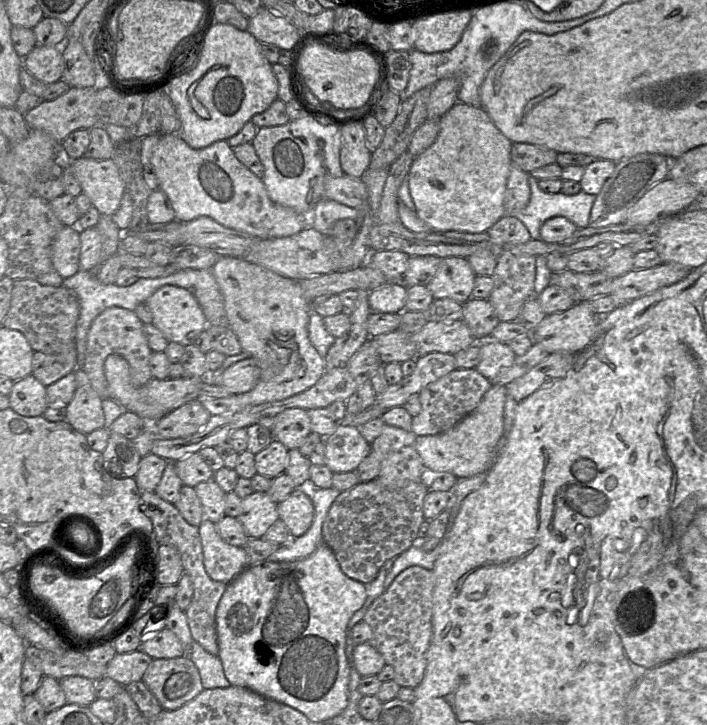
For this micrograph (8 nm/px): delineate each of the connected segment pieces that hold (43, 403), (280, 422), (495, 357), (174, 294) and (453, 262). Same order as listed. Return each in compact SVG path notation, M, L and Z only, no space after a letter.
M33 375L14 381L8 395L9 407L25 417L43 415L48 407L46 387Z
M291 408L282 411L276 416L271 432L273 438L287 449L298 449L312 432L308 410Z
M488 339L480 343L480 362L475 367L486 379L491 381L503 369L509 368L516 358L508 343Z
M162 286L149 297L147 304L153 315L152 324L169 342L193 344L208 326L198 301L185 288Z
M446 257L441 259L436 274L426 287L434 299L450 298L465 303L472 297L475 277L466 258Z

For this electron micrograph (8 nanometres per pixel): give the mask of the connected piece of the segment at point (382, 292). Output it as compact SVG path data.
M394 281L371 290L368 303L373 312L401 313L405 310L406 296L407 287Z

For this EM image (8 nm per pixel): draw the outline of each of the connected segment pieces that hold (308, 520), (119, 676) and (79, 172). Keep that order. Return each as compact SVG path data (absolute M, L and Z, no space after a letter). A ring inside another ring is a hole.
M296 488L278 503L279 518L287 526L292 538L305 534L314 519L310 488Z
M141 649L125 654L116 653L106 665L106 677L125 687L132 682L142 680L151 661L152 658Z
M82 156L75 160L63 160L70 164L70 168L79 181L82 192L89 197L92 205L101 215L112 216L120 206L121 199L126 192L125 183L113 159L96 160Z

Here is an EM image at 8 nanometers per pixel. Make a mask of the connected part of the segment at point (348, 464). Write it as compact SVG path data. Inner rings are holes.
M340 422L334 433L324 438L325 465L333 473L356 470L370 453L371 444L361 435L358 428Z

